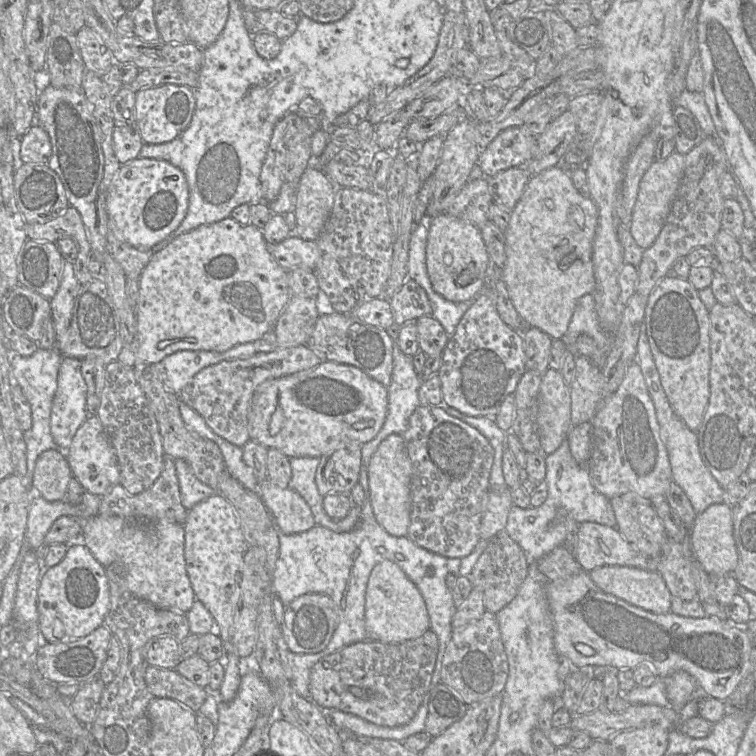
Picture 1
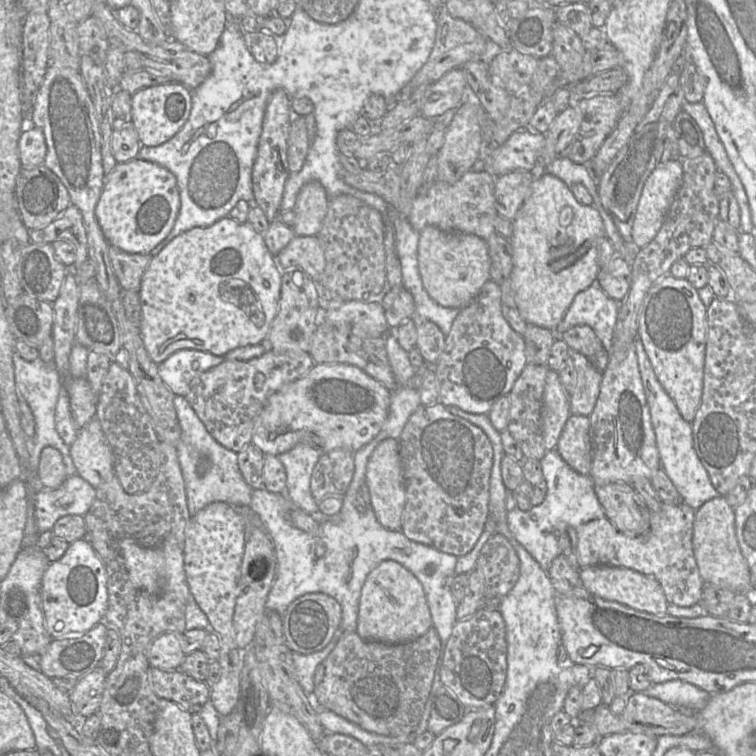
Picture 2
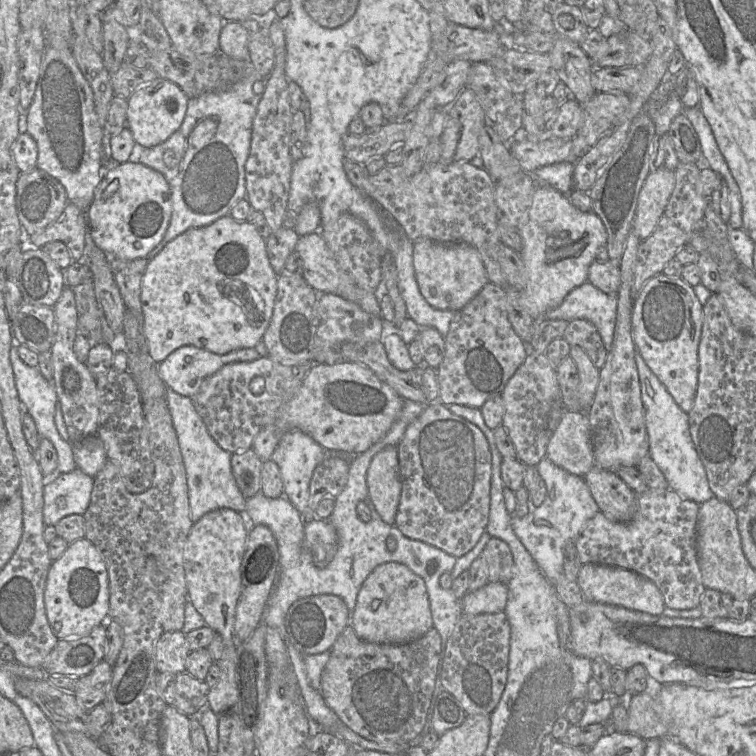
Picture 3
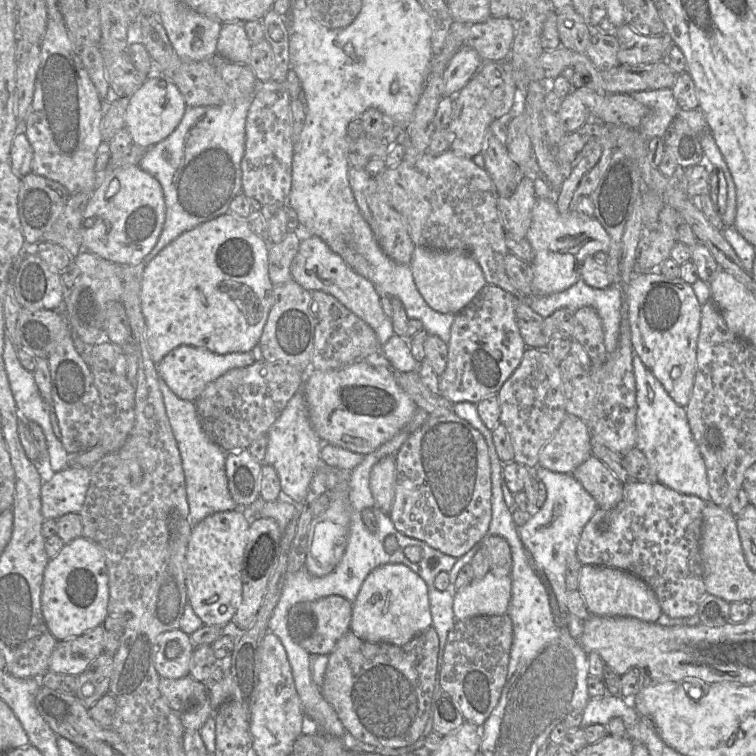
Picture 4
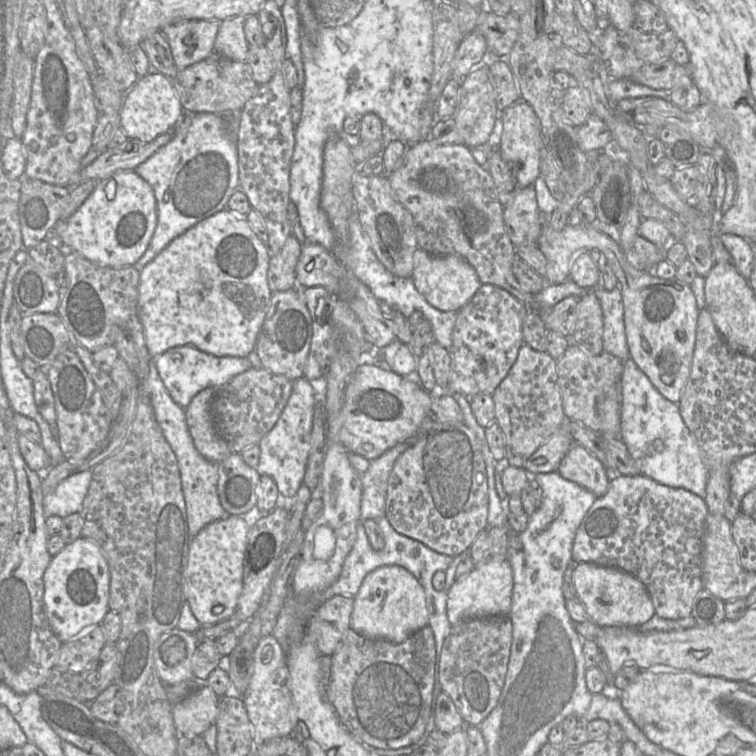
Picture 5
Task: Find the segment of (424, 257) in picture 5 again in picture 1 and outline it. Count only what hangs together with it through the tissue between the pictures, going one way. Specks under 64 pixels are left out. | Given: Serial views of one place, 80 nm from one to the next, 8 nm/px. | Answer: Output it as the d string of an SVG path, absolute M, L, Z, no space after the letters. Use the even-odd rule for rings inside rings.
M439 214L427 223L426 266L434 291L455 303L475 299L486 284L491 264L480 229L448 214Z

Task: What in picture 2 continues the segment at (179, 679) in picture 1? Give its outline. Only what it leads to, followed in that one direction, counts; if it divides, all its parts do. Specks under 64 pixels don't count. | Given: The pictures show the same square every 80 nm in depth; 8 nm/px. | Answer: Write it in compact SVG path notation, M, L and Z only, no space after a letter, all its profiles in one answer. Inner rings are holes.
M150 667L149 684L159 698L177 703L190 714L199 713L210 698L210 688L204 681L198 681L178 670L163 671Z

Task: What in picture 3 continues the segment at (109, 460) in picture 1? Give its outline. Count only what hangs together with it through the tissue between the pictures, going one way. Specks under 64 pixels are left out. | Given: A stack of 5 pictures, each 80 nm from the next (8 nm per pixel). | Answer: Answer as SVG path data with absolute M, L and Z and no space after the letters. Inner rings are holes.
M97 434L73 445L73 456L77 468L94 478L108 460L105 447Z

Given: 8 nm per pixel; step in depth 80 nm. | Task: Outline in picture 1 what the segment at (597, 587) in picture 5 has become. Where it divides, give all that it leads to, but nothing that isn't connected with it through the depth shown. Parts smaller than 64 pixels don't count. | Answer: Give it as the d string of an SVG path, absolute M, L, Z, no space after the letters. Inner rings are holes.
M604 565L588 573L593 582L608 594L655 614L670 612L672 595L656 571Z

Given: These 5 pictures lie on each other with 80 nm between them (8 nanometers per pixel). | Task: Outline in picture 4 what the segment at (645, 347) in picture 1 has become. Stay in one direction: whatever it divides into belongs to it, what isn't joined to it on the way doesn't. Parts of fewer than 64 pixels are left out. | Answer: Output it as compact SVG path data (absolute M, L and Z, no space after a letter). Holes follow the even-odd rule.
M633 350L636 383L636 447L646 456L658 482L679 493L710 502L706 466L695 442L684 407L676 404Z

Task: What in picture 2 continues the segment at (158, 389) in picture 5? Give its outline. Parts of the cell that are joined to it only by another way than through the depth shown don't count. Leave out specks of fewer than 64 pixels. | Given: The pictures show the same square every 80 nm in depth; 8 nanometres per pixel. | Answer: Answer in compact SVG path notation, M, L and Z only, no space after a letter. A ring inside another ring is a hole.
M175 395L173 402L181 427L176 448L190 516L216 501L225 502L232 507L249 506L253 489L241 474L238 453L225 448L210 435L186 397Z

